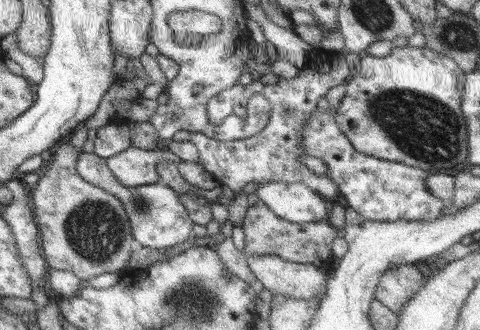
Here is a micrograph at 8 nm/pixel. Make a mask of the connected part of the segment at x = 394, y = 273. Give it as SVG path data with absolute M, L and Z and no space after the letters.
M392 266L380 276L375 289L375 298L392 312L398 313L404 304L420 291L425 280L424 275L416 266Z

